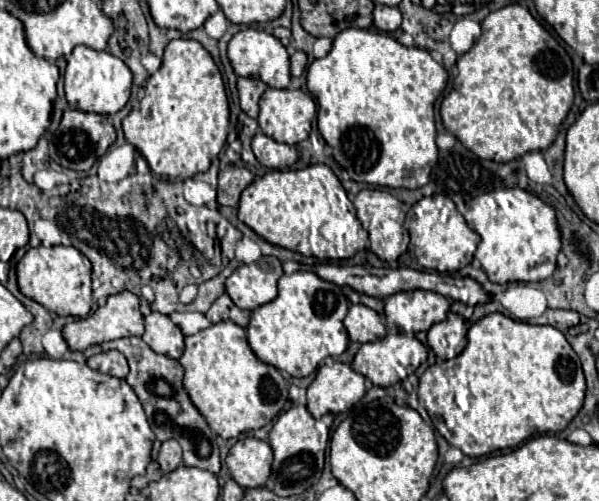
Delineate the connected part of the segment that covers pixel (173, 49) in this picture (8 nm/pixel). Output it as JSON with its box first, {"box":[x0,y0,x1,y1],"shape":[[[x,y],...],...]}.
{"box":[123,40,229,180],"shape":[[[171,40],[165,48],[161,68],[147,80],[139,108],[123,120],[125,140],[147,158],[153,174],[185,180],[209,170],[211,158],[221,152],[227,140],[227,130],[229,100],[215,60],[197,40]]]}

